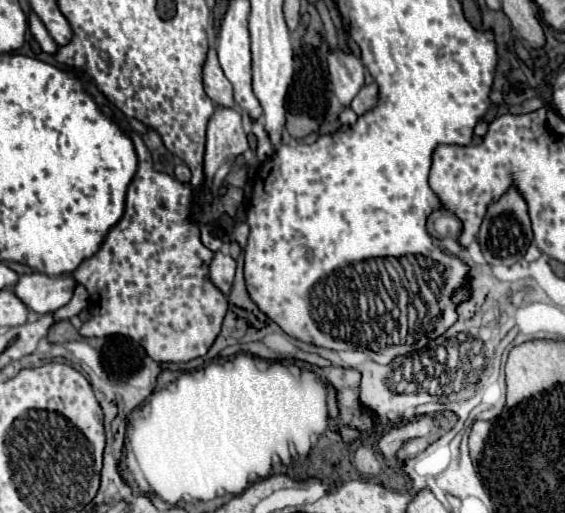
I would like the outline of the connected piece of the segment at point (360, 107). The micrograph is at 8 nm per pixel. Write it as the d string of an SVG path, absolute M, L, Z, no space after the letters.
M369 84L369 86L363 86L361 92L355 96L355 100L351 102L351 108L361 116L369 110L373 110L373 106L377 104L377 84Z

